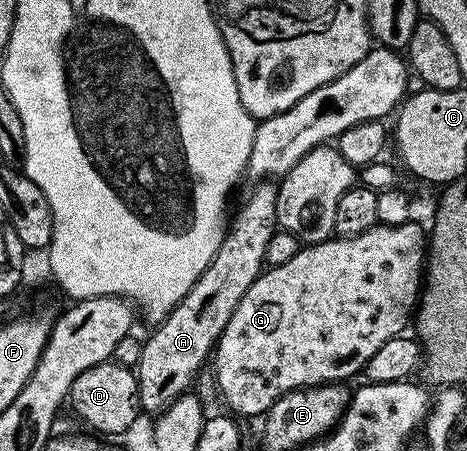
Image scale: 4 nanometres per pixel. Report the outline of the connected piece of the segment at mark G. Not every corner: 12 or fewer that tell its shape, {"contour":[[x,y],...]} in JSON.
{"contour":[[416,221],[302,246],[211,356],[234,416],[349,381],[410,326]]}

